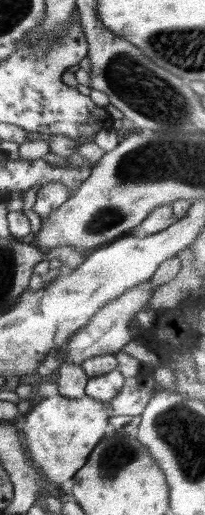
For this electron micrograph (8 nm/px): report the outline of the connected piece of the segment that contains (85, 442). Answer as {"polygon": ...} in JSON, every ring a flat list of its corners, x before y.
{"polygon":[[59,393,45,398,19,419,19,430,24,433,35,467,44,473,47,483,58,486,73,479,76,471,83,467,100,440,106,436,108,414,105,404,84,394,80,399,68,399]]}

